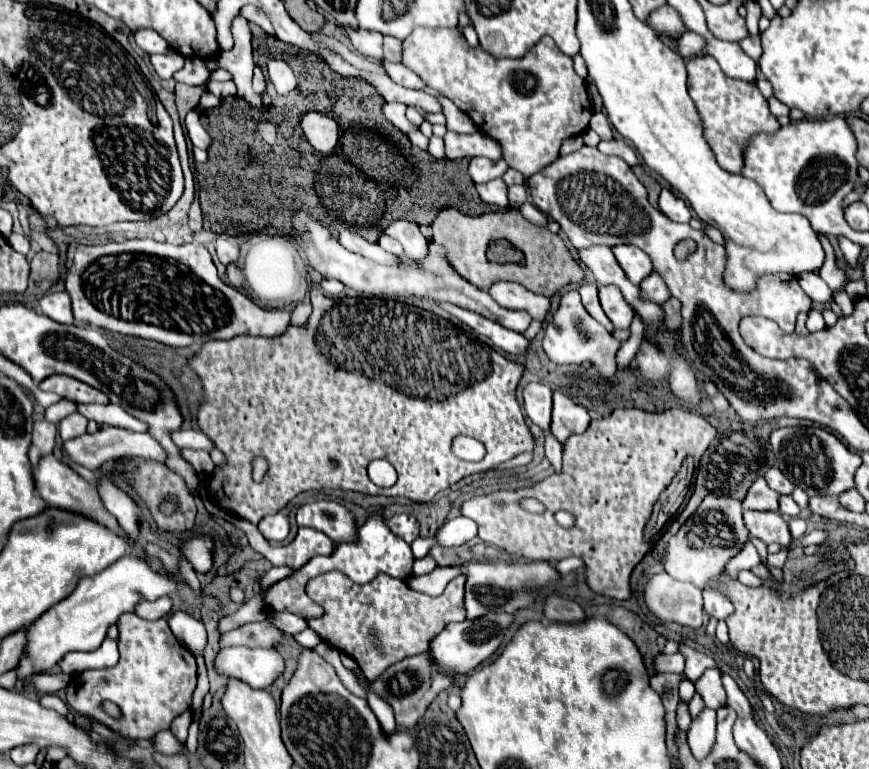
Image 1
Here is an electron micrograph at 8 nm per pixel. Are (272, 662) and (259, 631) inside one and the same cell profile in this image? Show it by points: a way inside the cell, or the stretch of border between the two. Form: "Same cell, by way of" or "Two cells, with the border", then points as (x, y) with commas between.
Two cells, with the border (221, 649), (237, 645), (276, 649)

